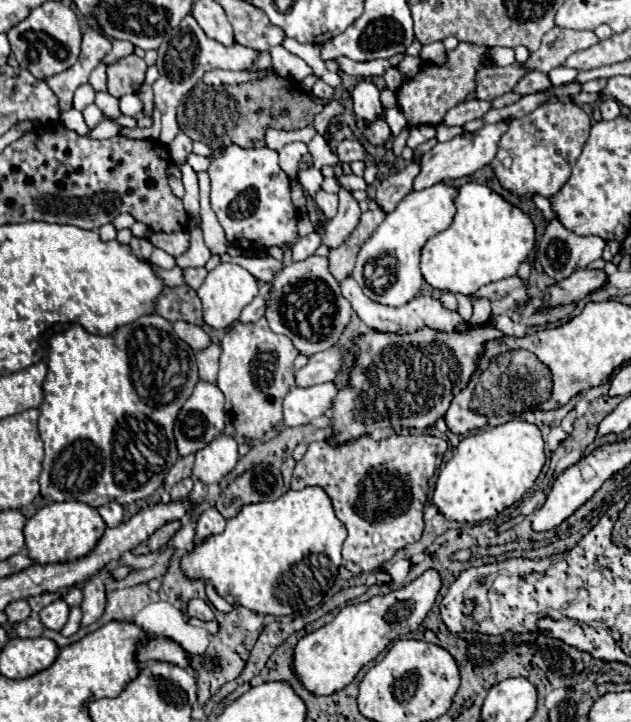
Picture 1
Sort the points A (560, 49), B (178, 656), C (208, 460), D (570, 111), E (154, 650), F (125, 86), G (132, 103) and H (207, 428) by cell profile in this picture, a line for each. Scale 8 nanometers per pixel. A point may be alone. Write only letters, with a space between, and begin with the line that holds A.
A
B E
C
D
F
G
H

